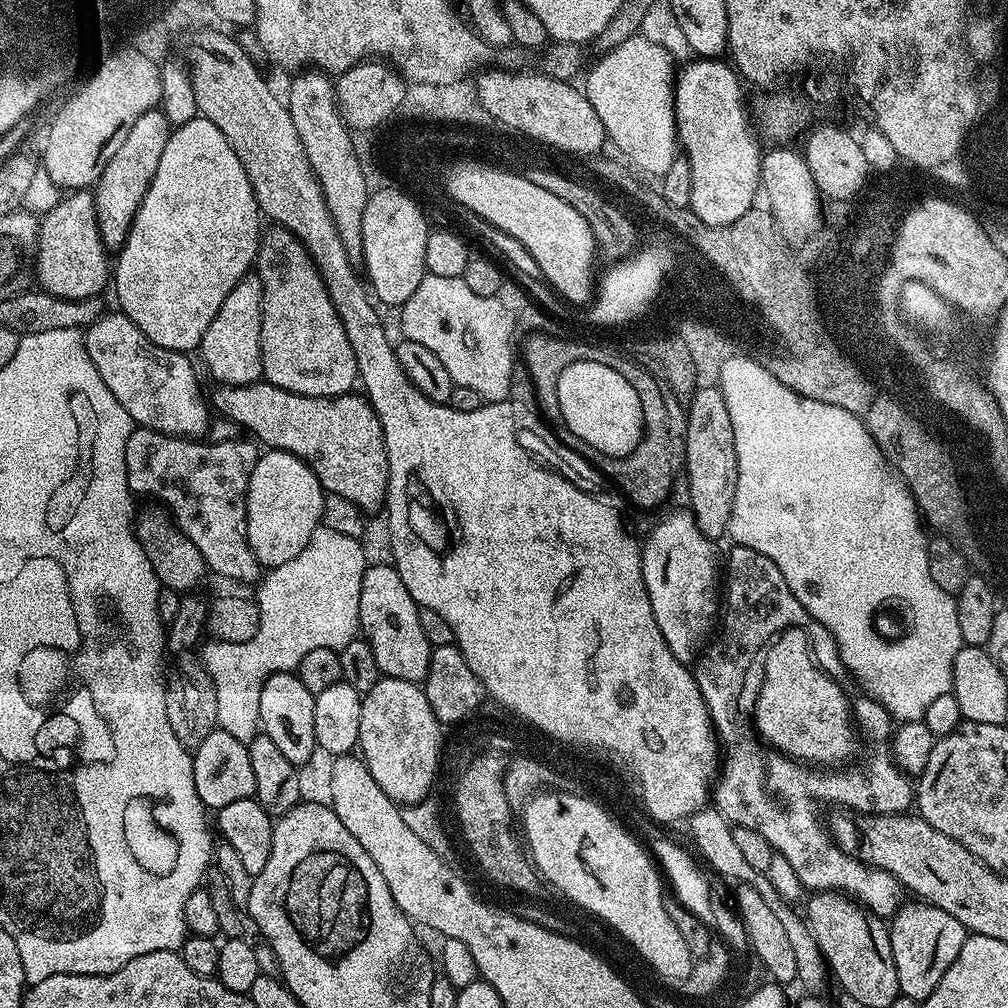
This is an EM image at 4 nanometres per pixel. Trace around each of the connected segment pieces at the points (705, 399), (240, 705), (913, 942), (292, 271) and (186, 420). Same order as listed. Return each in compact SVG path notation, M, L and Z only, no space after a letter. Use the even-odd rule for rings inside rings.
M715 383L697 387L686 404L687 428L684 436L685 454L682 465L688 471L688 500L690 511L698 530L707 540L719 541L720 535L732 527L732 507L734 494L738 490L738 458L734 446L734 426L730 422L730 412L726 410L726 400Z
M319 527L312 535L312 541L298 554L298 558L290 558L290 562L282 562L282 566L271 569L259 581L254 599L260 611L260 625L250 638L241 644L222 642L212 638L203 645L202 661L213 679L217 690L217 725L219 731L234 734L238 742L249 744L261 731L258 702L262 698L262 686L274 674L291 672L299 669L302 658L309 650L318 650L318 646L326 646L341 650L351 640L357 639L360 632L360 591L366 567L364 548L360 540L346 538L346 534L338 534L338 530Z
M927 902L915 903L905 903L891 917L890 946L894 950L894 966L898 966L900 994L922 1002L934 994L938 982L942 982L942 974L950 970L970 933L954 914L946 914L946 910Z
M272 226L263 233L260 241L260 251L256 253L256 262L254 265L255 275L260 277L264 284L264 297L262 298L262 370L264 371L263 379L267 383L278 386L287 392L302 394L303 396L342 396L353 391L352 387L357 387L358 373L356 370L356 359L354 350L350 350L350 338L346 338L346 330L334 310L334 302L330 302L330 294L314 266L312 256L304 249L304 243L299 240L293 232L279 226Z
M115 311L103 314L83 329L86 354L90 354L94 370L102 374L102 382L110 386L110 394L122 402L133 425L167 436L203 437L210 423L210 408L206 396L200 393L196 372L188 361L191 359L183 352L166 350L150 342L129 316Z

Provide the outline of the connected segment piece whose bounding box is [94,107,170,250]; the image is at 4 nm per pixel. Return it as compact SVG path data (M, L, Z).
M159 107L151 108L126 134L126 142L118 146L114 158L104 168L104 173L94 185L96 198L96 223L100 226L100 237L105 248L119 250L128 236L128 227L136 217L140 203L146 198L154 174L158 174L158 162L162 162L162 150L170 135L166 114Z

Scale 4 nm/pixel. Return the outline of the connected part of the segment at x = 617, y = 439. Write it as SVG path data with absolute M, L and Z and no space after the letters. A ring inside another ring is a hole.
M578 361L558 378L558 406L566 426L606 456L628 456L644 434L641 403L621 374L597 362Z

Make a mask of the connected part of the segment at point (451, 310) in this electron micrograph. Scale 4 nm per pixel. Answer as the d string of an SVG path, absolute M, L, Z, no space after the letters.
M425 275L418 290L399 309L400 328L403 339L418 342L418 346L426 346L446 366L446 374L450 374L455 386L470 386L470 390L478 390L485 402L505 400L513 391L512 388L512 335L516 332L517 322L494 296L474 294L470 286L466 286L463 278L438 278Z

